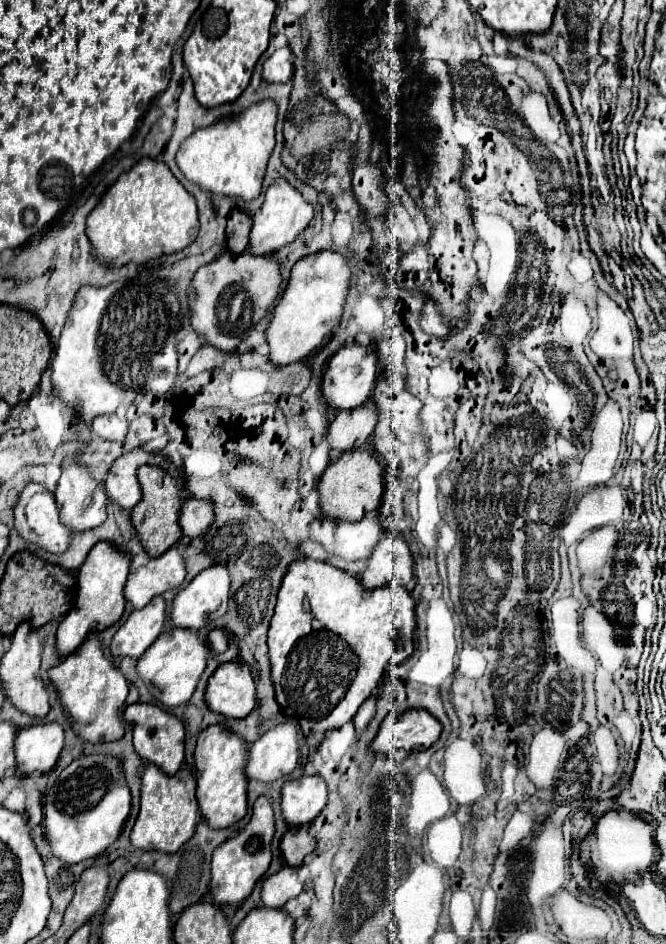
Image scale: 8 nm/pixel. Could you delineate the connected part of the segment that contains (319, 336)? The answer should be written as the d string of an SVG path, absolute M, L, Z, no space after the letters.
M333 250L309 254L293 266L291 278L283 290L281 300L273 308L269 328L265 330L267 342L271 346L269 358L275 366L287 366L305 360L331 336L333 328L339 324L343 314L349 278L351 268L347 258Z

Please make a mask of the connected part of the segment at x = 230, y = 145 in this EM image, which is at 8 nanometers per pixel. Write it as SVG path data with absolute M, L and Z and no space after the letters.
M263 100L249 106L231 122L215 122L213 126L193 132L177 152L177 166L183 176L209 194L237 196L253 200L259 196L269 156L275 148L275 122L277 106L273 100Z

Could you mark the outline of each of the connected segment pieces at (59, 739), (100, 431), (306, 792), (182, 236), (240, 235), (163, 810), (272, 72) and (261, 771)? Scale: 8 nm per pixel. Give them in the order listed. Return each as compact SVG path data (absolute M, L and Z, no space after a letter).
M57 722L35 724L17 732L15 762L21 774L49 772L63 748L63 728Z
M117 414L97 416L91 424L91 432L103 440L123 440L127 434L127 426L127 420L119 418Z
M321 776L289 780L281 790L281 810L289 826L311 824L327 802L327 784Z
M143 158L107 190L87 218L85 234L97 260L119 268L129 262L145 264L161 254L179 252L193 242L197 230L197 204L193 196L171 174L165 162Z
M233 208L227 216L227 250L233 256L239 256L241 252L247 250L249 232L251 232L251 216L247 216L239 208Z
M147 764L141 778L141 810L131 830L131 844L141 850L175 854L195 834L199 816L195 786L197 780L187 770L179 770L175 776L169 776L159 766Z
M287 46L275 50L263 64L263 80L267 84L281 84L293 76L293 54Z
M279 724L267 730L251 748L245 764L245 776L259 782L275 782L293 772L299 760L297 728L293 724Z

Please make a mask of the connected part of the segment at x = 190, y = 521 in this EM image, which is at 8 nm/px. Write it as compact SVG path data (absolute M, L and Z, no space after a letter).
M189 498L181 506L179 526L185 536L197 538L211 526L213 518L215 518L215 512L213 512L213 504L209 500Z

